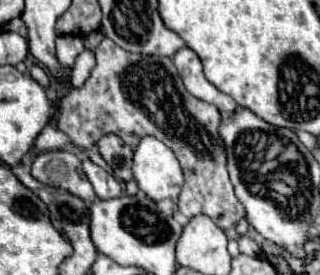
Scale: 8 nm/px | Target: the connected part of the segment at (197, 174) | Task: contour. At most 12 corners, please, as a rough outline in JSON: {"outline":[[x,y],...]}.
{"outline":[[106,37],[58,129],[82,149],[108,133],[174,151],[188,219],[224,231],[246,213],[228,179],[220,111],[170,57]]}

